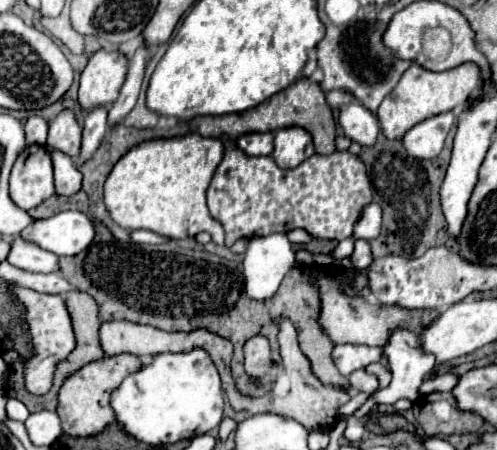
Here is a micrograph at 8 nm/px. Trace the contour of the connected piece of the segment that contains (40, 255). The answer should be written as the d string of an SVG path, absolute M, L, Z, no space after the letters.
M16 236L12 242L12 248L6 258L12 266L28 270L28 272L56 272L58 270L58 256L42 250L34 242L24 240L22 236Z

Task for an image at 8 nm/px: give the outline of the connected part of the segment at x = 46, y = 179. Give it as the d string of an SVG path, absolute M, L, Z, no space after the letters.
M26 146L10 174L10 198L22 210L36 208L54 194L52 158L44 146Z

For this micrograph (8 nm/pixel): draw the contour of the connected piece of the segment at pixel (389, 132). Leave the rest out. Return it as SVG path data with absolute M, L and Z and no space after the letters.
M414 62L404 72L404 76L396 84L396 88L382 100L382 104L376 112L382 134L392 140L402 138L418 122L422 122L430 116L454 110L458 106L464 106L466 100L472 96L472 92L476 92L478 84L480 84L480 70L472 62L466 62L462 66L456 66L456 68L444 70L444 72L430 72Z

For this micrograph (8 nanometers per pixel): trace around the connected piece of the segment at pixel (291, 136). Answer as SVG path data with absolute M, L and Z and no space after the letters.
M288 126L274 132L272 158L280 168L296 168L314 154L312 134L300 126Z

